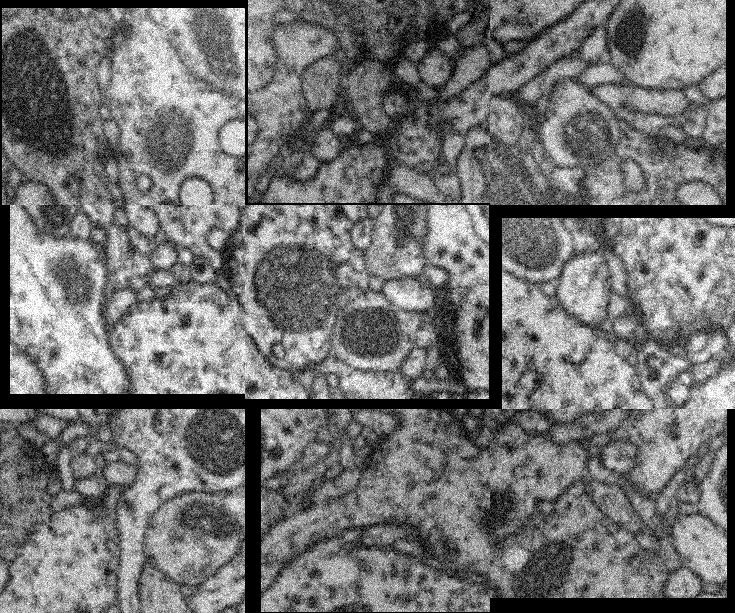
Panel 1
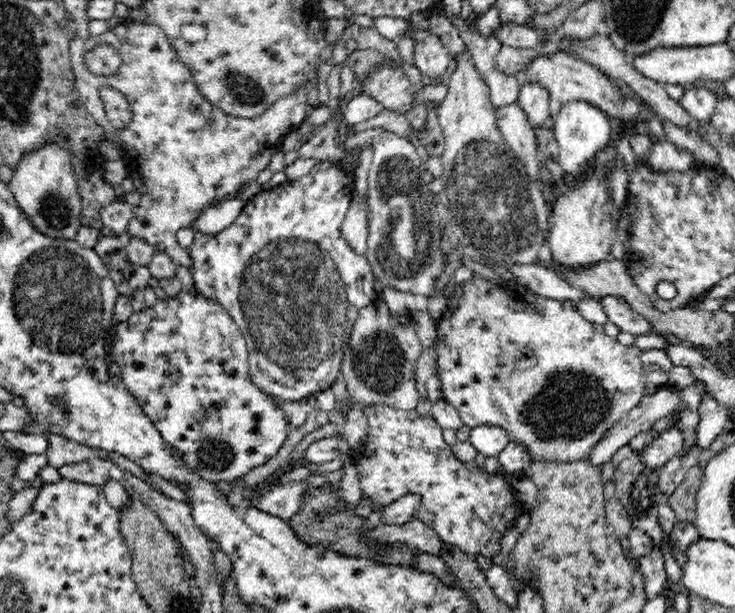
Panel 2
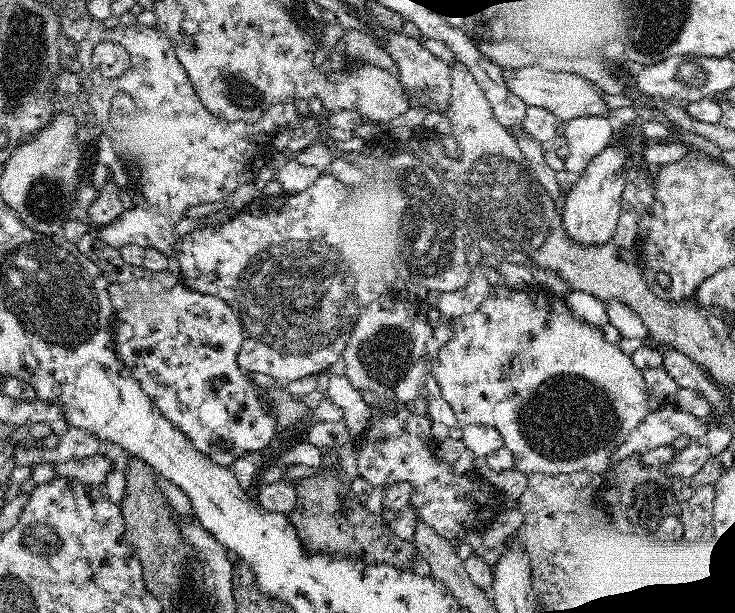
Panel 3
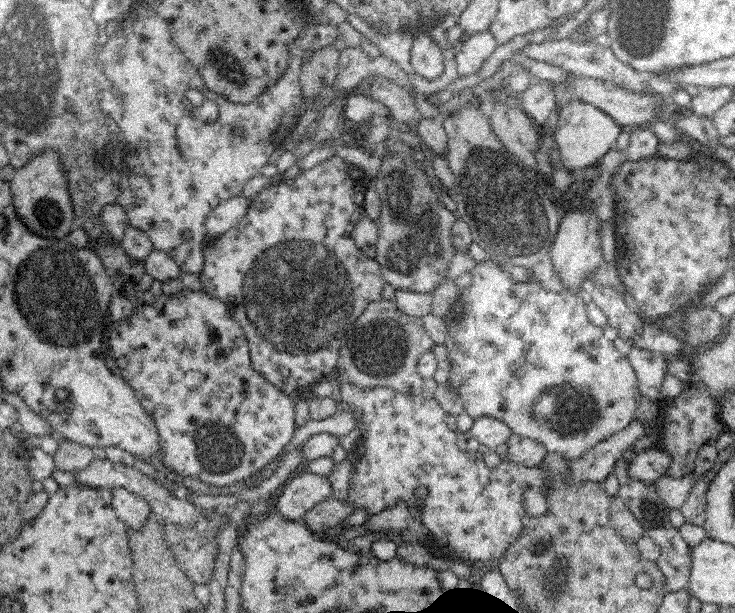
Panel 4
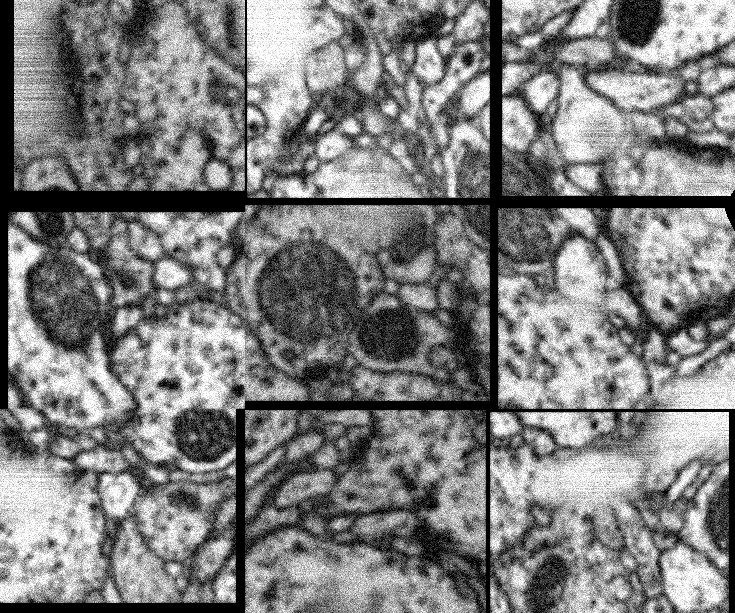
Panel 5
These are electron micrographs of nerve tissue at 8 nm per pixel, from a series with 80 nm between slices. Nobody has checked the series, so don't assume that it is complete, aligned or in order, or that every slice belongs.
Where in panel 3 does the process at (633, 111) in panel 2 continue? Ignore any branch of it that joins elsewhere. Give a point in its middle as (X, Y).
(567, 95)

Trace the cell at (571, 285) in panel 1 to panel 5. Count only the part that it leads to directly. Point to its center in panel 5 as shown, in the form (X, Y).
(581, 269)

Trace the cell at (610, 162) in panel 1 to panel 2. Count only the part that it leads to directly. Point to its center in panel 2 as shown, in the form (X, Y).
(688, 237)

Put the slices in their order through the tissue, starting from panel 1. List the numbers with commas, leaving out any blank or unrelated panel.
1, 5, 4, 2, 3

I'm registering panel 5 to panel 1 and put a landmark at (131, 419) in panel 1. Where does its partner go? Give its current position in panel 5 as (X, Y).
(121, 410)

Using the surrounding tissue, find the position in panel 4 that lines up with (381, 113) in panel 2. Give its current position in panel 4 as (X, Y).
(378, 115)

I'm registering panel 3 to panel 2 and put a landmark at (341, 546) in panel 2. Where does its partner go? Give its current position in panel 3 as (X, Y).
(341, 543)

